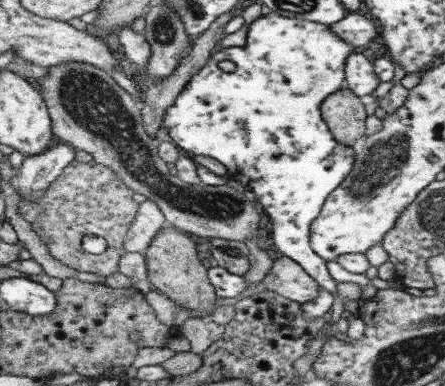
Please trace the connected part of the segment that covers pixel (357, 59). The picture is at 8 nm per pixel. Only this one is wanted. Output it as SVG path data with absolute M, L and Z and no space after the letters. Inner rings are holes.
M364 51L353 54L347 62L347 86L364 100L369 100L371 94L379 88L381 77L377 75L376 64Z

